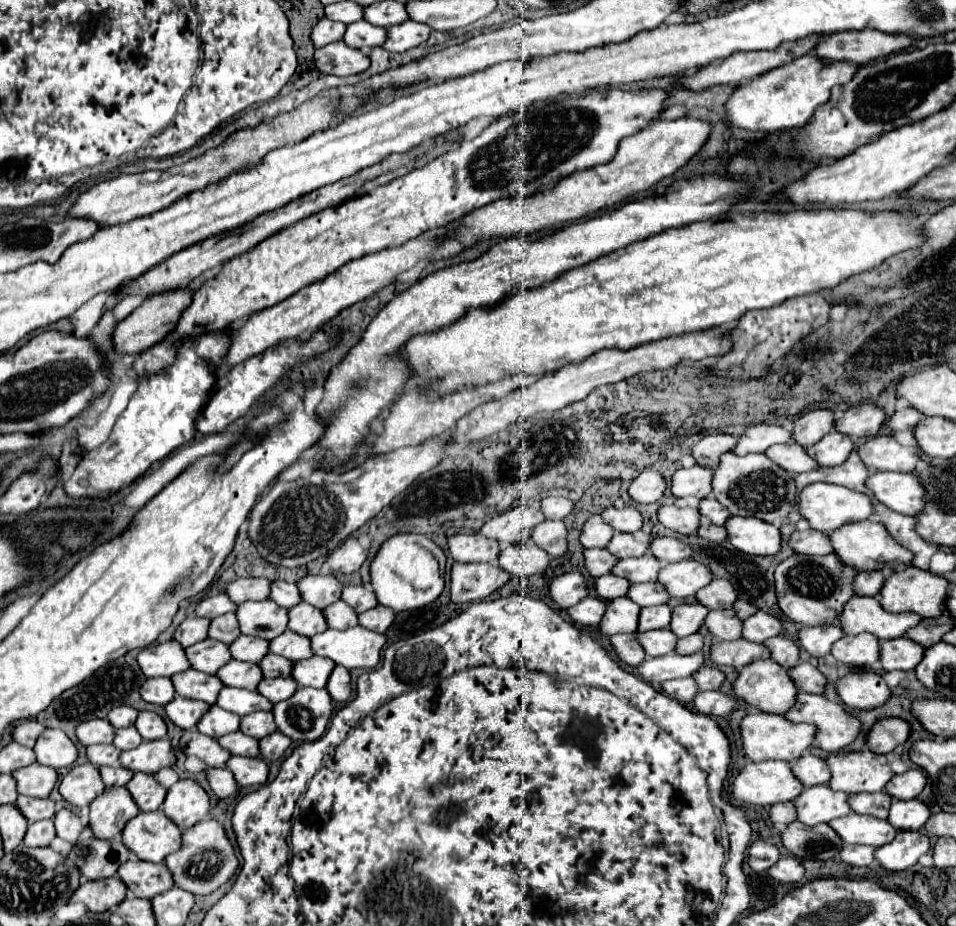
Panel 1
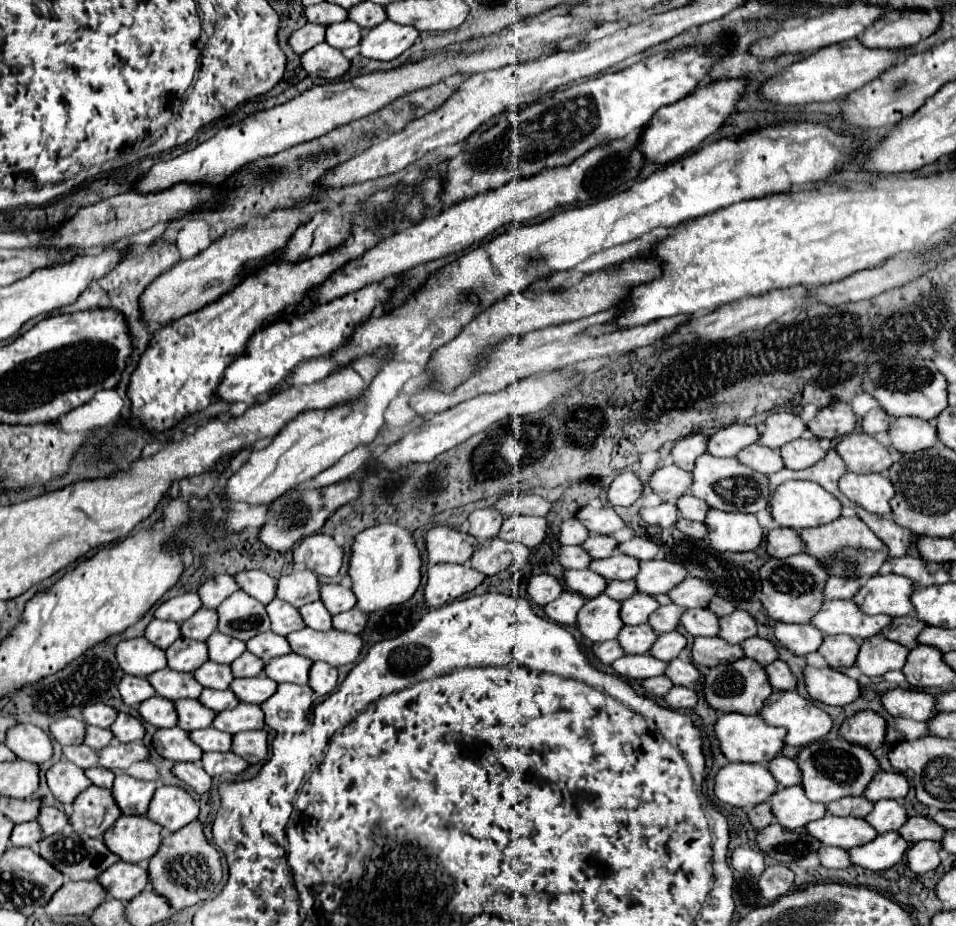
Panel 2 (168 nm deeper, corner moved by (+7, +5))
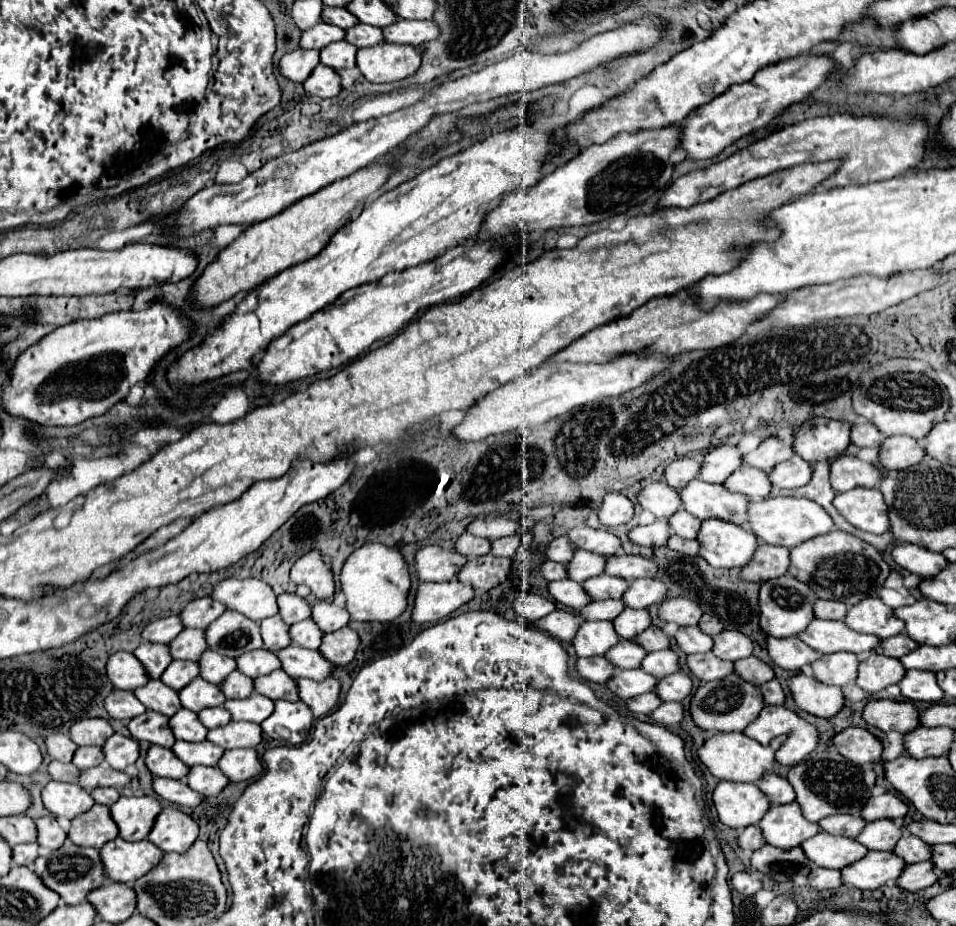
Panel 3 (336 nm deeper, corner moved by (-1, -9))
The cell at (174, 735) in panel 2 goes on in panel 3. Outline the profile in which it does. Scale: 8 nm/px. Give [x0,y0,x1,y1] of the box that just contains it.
[144,746,188,780]

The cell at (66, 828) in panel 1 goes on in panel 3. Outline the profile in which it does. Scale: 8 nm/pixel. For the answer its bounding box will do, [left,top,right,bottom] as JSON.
[36,816,66,850]

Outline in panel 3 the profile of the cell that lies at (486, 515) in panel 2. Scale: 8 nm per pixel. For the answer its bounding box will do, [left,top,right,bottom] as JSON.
[454,534,490,558]

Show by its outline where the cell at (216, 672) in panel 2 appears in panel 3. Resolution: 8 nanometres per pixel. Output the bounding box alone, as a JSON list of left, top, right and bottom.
[180,678,226,712]

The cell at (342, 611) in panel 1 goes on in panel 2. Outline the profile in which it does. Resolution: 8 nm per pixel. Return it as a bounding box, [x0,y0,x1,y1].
[300,600,332,630]

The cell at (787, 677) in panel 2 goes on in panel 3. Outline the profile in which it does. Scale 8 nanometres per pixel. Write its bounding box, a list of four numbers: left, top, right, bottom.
[760,678,784,704]

